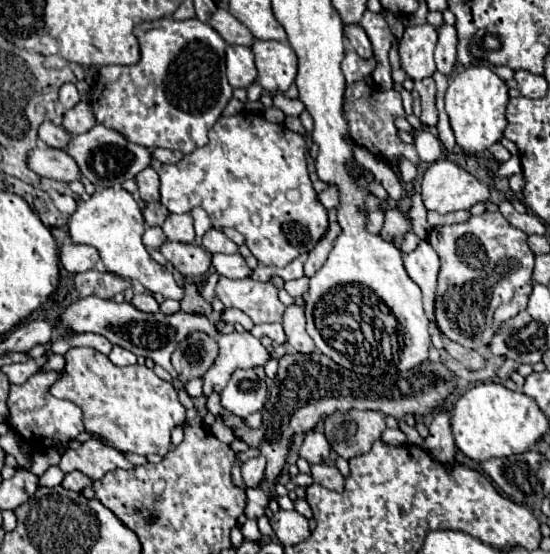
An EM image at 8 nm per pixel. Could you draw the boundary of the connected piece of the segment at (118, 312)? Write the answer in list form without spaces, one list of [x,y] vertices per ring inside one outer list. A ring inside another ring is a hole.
[[[100,297],[78,299],[76,303],[72,303],[70,307],[66,307],[62,311],[60,323],[66,327],[72,327],[74,333],[88,333],[88,331],[100,333],[106,339],[110,339],[114,345],[134,351],[134,355],[138,355],[138,357],[152,359],[156,365],[164,367],[170,373],[174,373],[170,355],[186,337],[190,337],[190,333],[194,333],[194,331],[212,333],[212,323],[204,315],[194,315],[194,313],[184,313],[184,311],[178,311],[172,315],[164,315],[160,311],[144,313],[144,311],[136,309],[132,303],[126,303],[126,301],[116,303],[114,299],[100,299]]]

